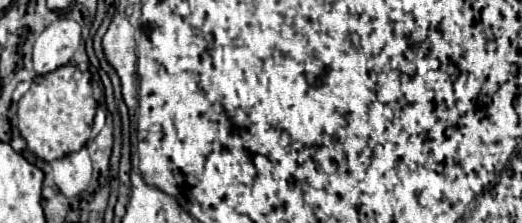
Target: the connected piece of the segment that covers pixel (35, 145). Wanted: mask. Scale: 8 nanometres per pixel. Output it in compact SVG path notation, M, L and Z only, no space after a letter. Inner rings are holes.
M64 65L52 73L34 77L32 87L18 101L20 135L26 139L28 149L44 161L54 161L82 149L92 135L94 115L92 75L90 71L80 71L76 65Z

